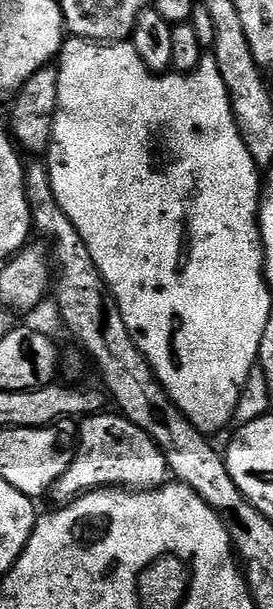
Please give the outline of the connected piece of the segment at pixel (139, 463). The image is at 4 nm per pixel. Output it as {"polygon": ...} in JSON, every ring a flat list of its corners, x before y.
{"polygon":[[105,410,95,416,86,416,78,424,78,443,76,455,70,466,60,478,54,482,50,493,53,505,68,504,77,496,92,492,96,488,127,488,137,492,147,492,150,488,159,488,169,479,168,463,158,450,158,446,134,422]]}

